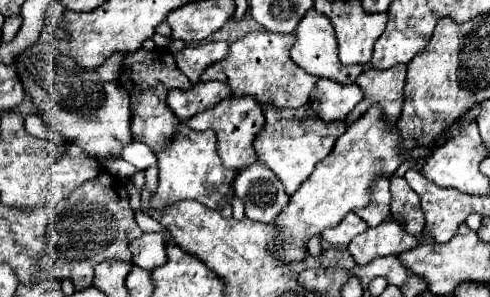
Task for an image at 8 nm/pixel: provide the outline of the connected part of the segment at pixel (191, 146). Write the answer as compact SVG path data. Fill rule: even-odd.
M179 123L173 137L165 143L163 149L155 151L159 165L159 187L151 199L153 209L163 209L173 201L195 199L211 209L219 209L227 201L227 195L233 193L233 181L237 177L235 169L225 169L215 153L215 133L213 131L193 131L185 123Z

